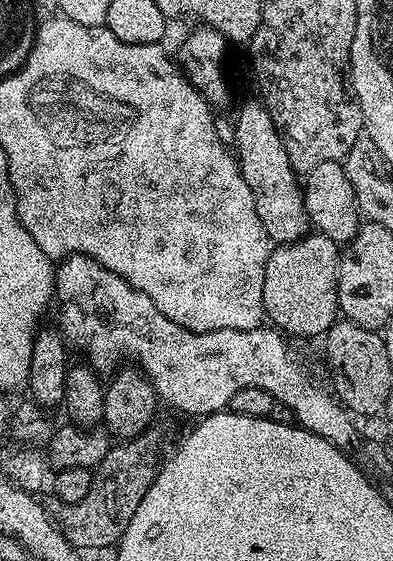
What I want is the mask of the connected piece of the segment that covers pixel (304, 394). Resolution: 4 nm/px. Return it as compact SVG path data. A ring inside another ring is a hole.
M68 255L56 266L53 299L57 307L59 303L59 331L72 348L75 346L77 350L87 354L86 362L96 372L111 373L124 361L134 361L153 385L160 404L168 403L187 415L195 415L194 417L206 417L224 410L235 394L252 387L271 395L274 402L288 406L295 414L298 426L337 448L347 449L355 435L357 439L357 423L351 412L326 386L323 388L321 384L315 383L314 377L307 372L306 365L299 360L298 353L286 343L288 340L270 326L190 331L177 325L177 321L169 321L169 317L165 317L165 313L161 313L161 309L157 309L157 305L149 301L145 292L133 289L129 281L105 269L105 265L101 265L96 259L90 259L88 255Z

